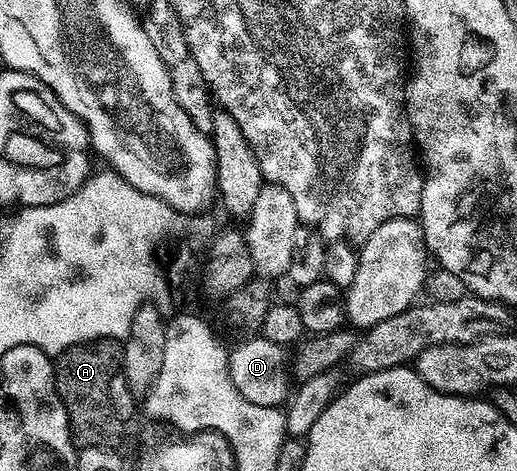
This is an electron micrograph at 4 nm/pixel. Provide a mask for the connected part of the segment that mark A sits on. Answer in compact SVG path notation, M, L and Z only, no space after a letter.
M88 340L84 344L70 346L55 357L56 393L60 395L60 401L68 415L68 428L72 432L72 442L77 449L102 447L116 450L120 448L120 439L124 436L125 425L118 418L110 402L110 382L121 371L123 358L124 349L121 341L118 340Z

